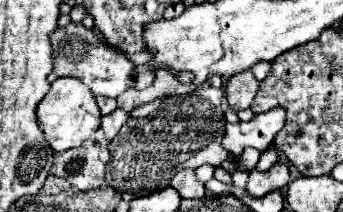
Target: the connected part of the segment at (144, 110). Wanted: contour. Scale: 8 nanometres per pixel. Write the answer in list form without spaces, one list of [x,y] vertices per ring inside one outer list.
[[[156,99],[154,103],[144,103],[144,105],[138,105],[130,111],[130,117],[146,117],[150,115],[152,111],[156,111],[156,107],[162,103],[162,99]]]

